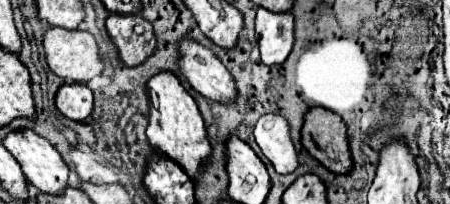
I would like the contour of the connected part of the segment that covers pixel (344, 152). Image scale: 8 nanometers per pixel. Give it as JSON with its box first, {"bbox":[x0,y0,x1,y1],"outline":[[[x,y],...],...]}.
{"bbox":[301,107,351,173],"outline":[[[311,107],[305,113],[301,143],[331,173],[349,173],[351,155],[347,129],[341,117],[333,111]]]}

